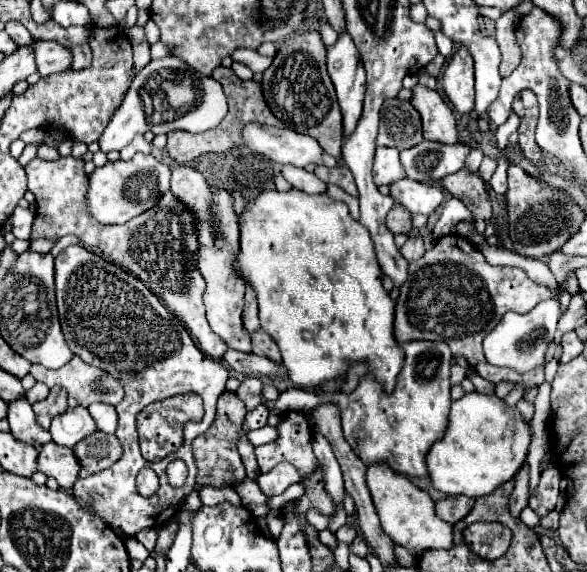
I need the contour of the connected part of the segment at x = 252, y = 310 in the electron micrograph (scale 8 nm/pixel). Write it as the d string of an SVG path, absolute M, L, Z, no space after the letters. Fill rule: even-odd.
M247 286L247 292L245 292L245 310L243 310L243 326L245 330L249 330L249 334L257 332L261 326L259 326L259 316L257 316L257 300L255 300L255 294L253 290Z

